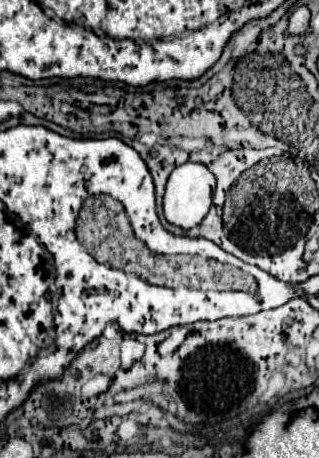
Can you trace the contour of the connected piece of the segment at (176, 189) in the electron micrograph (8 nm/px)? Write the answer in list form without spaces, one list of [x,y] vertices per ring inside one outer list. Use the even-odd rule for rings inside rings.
[[[185,162],[185,164],[177,166],[167,180],[165,196],[163,196],[163,214],[165,214],[167,222],[181,226],[185,230],[197,226],[209,212],[213,188],[215,188],[215,176],[205,164]]]

